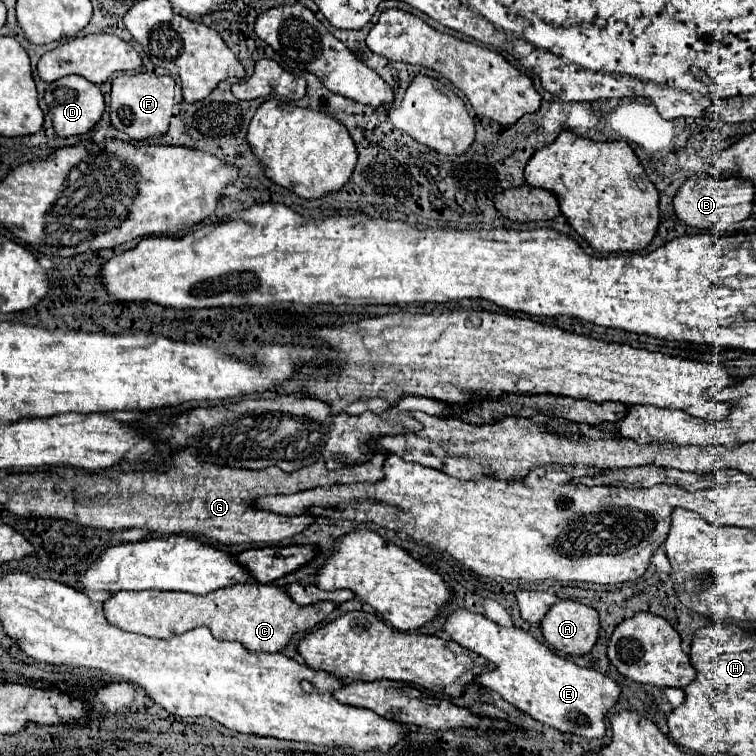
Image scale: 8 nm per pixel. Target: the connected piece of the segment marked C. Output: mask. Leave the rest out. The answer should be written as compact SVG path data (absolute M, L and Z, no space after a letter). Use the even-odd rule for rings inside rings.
M256 580L246 584L234 584L230 588L220 588L208 592L204 596L192 596L186 592L162 592L162 590L146 590L146 592L114 592L104 602L104 616L112 626L118 626L126 632L136 632L152 638L168 638L172 634L184 634L192 628L206 626L210 632L220 640L238 640L252 652L280 652L288 640L298 632L308 632L318 626L332 610L336 608L334 602L316 602L312 606L298 606L284 590L274 584L260 584Z

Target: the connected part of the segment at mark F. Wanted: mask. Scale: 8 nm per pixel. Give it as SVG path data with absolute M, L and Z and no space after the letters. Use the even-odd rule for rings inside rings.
M148 72L118 74L110 92L110 120L116 130L126 132L134 140L144 140L156 134L164 134L170 124L174 106L174 78L156 76Z

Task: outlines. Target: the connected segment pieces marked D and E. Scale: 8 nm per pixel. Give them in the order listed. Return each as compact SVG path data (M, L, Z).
M66 76L58 78L56 82L50 82L44 94L44 100L52 112L52 124L58 136L74 136L74 134L86 134L102 116L104 112L104 96L100 88L86 78L80 76Z
M464 608L446 616L444 632L460 646L474 650L494 664L492 672L480 674L476 680L498 692L518 710L560 732L572 732L588 740L604 736L604 716L618 700L620 686L602 672L576 666L572 660L556 656L546 644L538 642L522 628L500 626L482 614L474 614Z

